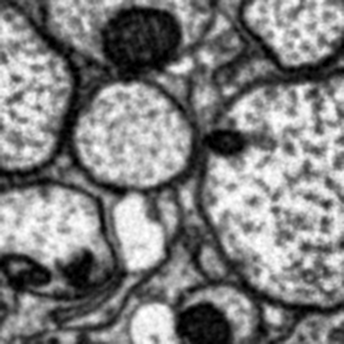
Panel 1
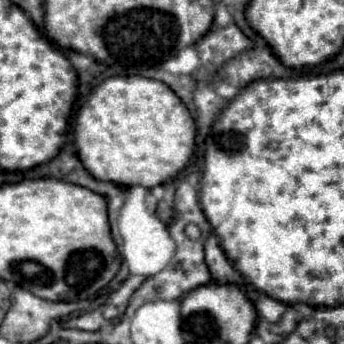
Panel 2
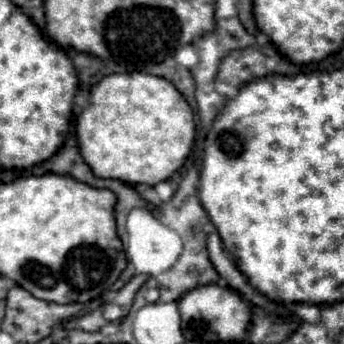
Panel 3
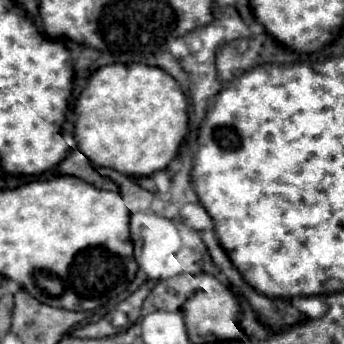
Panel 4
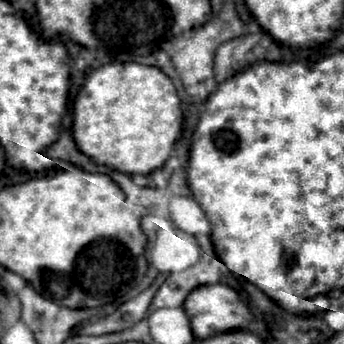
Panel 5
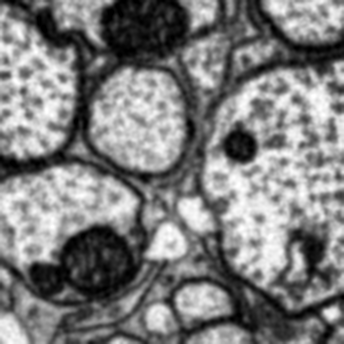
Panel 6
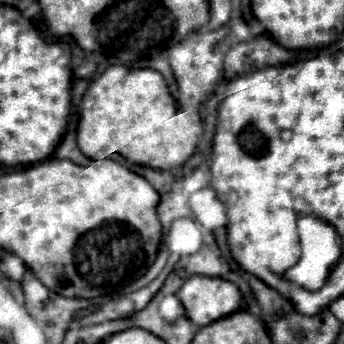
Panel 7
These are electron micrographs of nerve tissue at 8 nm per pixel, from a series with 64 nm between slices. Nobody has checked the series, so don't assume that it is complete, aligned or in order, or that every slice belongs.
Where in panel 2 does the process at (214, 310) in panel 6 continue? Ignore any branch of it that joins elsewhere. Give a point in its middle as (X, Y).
(219, 317)

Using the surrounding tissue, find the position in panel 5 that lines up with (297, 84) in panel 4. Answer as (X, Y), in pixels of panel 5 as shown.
(292, 86)

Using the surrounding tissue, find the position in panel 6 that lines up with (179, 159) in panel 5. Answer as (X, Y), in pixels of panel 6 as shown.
(190, 164)

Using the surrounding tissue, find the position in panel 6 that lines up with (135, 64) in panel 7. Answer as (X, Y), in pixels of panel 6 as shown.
(146, 60)

